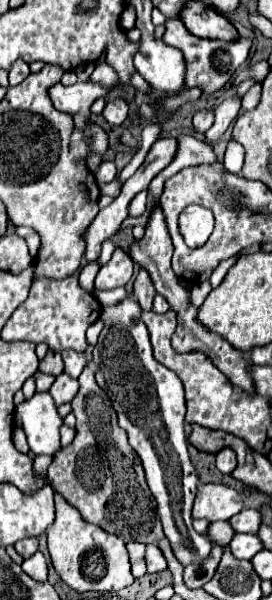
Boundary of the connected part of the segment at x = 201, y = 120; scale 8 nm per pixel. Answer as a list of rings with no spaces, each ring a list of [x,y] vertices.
[[[200,110],[200,112],[194,114],[192,122],[194,122],[196,132],[206,132],[214,122],[214,112],[212,110]]]

